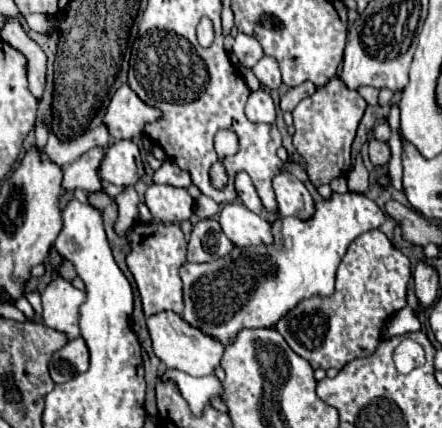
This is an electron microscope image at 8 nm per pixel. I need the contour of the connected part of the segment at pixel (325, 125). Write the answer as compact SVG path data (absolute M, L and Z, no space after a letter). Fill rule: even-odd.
M325 86L297 104L297 108L293 110L295 120L293 146L301 154L307 166L305 172L313 182L313 186L329 184L333 178L347 174L347 170L351 168L351 144L365 108L367 104L357 90L325 88Z

